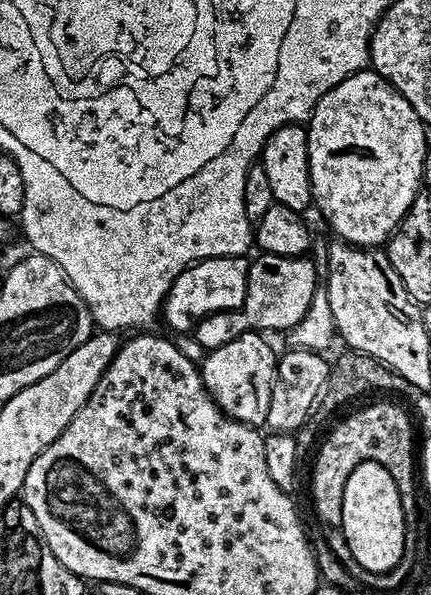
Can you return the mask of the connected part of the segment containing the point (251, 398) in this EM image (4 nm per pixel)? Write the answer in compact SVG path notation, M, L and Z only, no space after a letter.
M246 331L225 341L220 348L215 348L212 352L210 349L201 361L201 375L207 393L214 398L220 412L243 424L263 426L266 425L269 414L277 352L262 340L264 337L258 331Z

